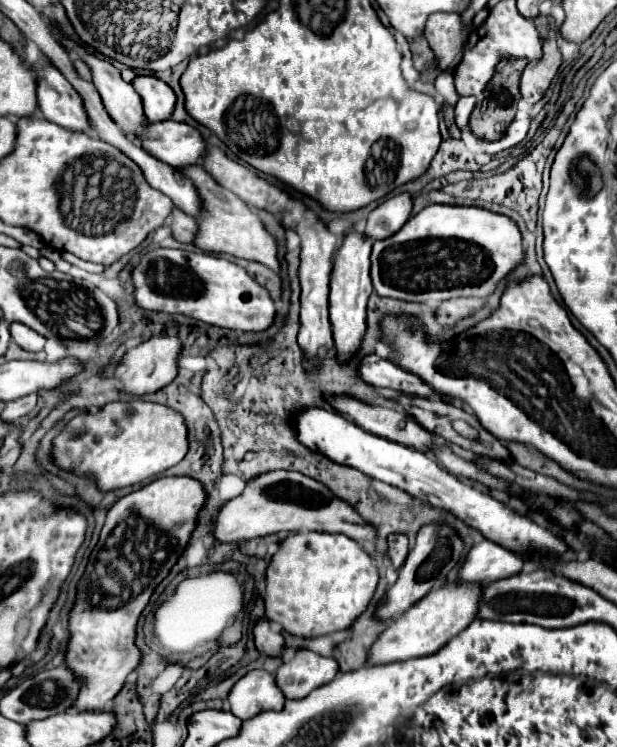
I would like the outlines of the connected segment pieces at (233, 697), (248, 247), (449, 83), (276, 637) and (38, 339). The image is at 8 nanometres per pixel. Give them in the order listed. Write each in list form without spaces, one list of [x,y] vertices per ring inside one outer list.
[[[253,670],[243,676],[229,694],[231,712],[249,720],[265,710],[283,710],[285,696],[275,684],[275,676],[265,670]]]
[[[201,166],[183,168],[183,174],[189,176],[195,182],[195,186],[201,194],[201,200],[203,200],[203,218],[197,220],[199,234],[197,234],[195,246],[201,248],[201,250],[207,250],[207,252],[215,252],[215,254],[229,254],[229,256],[235,256],[235,258],[261,262],[267,268],[271,268],[273,272],[279,272],[281,262],[277,258],[277,240],[265,230],[257,212],[253,212],[233,192],[219,186],[213,180],[213,176],[209,172],[205,172]]]
[[[441,72],[435,80],[435,92],[443,98],[443,102],[449,102],[455,106],[455,102],[459,100],[455,88],[453,88],[453,76],[451,72]]]
[[[259,620],[253,634],[255,634],[255,646],[259,652],[263,652],[271,658],[283,656],[283,650],[285,650],[283,634],[269,620]]]
[[[19,322],[11,324],[11,336],[13,336],[15,344],[19,344],[23,350],[29,350],[29,352],[41,352],[45,346],[45,338],[41,334],[37,334],[35,330],[31,330]]]

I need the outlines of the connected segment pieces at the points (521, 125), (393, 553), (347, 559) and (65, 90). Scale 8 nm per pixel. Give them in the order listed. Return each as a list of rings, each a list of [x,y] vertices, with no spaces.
[[[529,118],[513,120],[513,124],[507,128],[507,134],[501,138],[503,144],[505,144],[505,150],[511,148],[511,146],[517,146],[525,138],[527,130],[529,130]]]
[[[391,534],[387,538],[387,556],[391,558],[395,568],[399,568],[405,562],[407,552],[409,552],[409,540],[405,534]]]
[[[291,534],[267,566],[265,614],[293,636],[327,636],[347,630],[367,610],[377,582],[375,560],[345,534]]]
[[[35,62],[31,66],[37,72],[39,80],[37,98],[43,116],[61,128],[73,132],[87,132],[91,128],[91,122],[79,92],[51,64],[41,66],[39,62]]]

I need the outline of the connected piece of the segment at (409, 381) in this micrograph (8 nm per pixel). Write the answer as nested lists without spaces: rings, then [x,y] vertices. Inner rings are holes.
[[[377,354],[365,356],[361,362],[361,378],[375,388],[391,388],[409,396],[419,396],[419,398],[433,398],[433,400],[443,400],[443,402],[455,402],[455,398],[449,398],[445,394],[437,394],[433,388],[429,388],[427,382],[423,382],[419,376],[403,370],[399,364],[381,358]]]

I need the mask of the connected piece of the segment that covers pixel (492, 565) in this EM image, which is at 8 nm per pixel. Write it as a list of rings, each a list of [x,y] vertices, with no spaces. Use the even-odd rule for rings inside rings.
[[[481,540],[475,544],[461,566],[461,580],[465,582],[481,582],[481,580],[503,580],[507,576],[513,576],[521,572],[523,568],[523,558],[513,554],[511,550],[491,542],[491,540]]]

